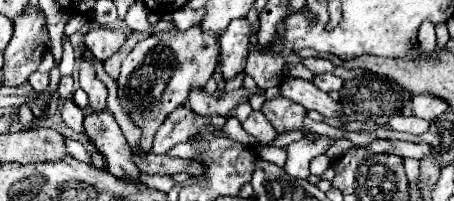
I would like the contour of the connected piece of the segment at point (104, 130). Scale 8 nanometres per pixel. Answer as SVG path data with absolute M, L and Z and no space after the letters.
M104 110L104 112L86 112L84 116L84 134L86 138L96 146L96 150L104 156L108 172L114 176L130 174L136 176L138 180L138 168L132 162L132 150L116 124L114 116Z

